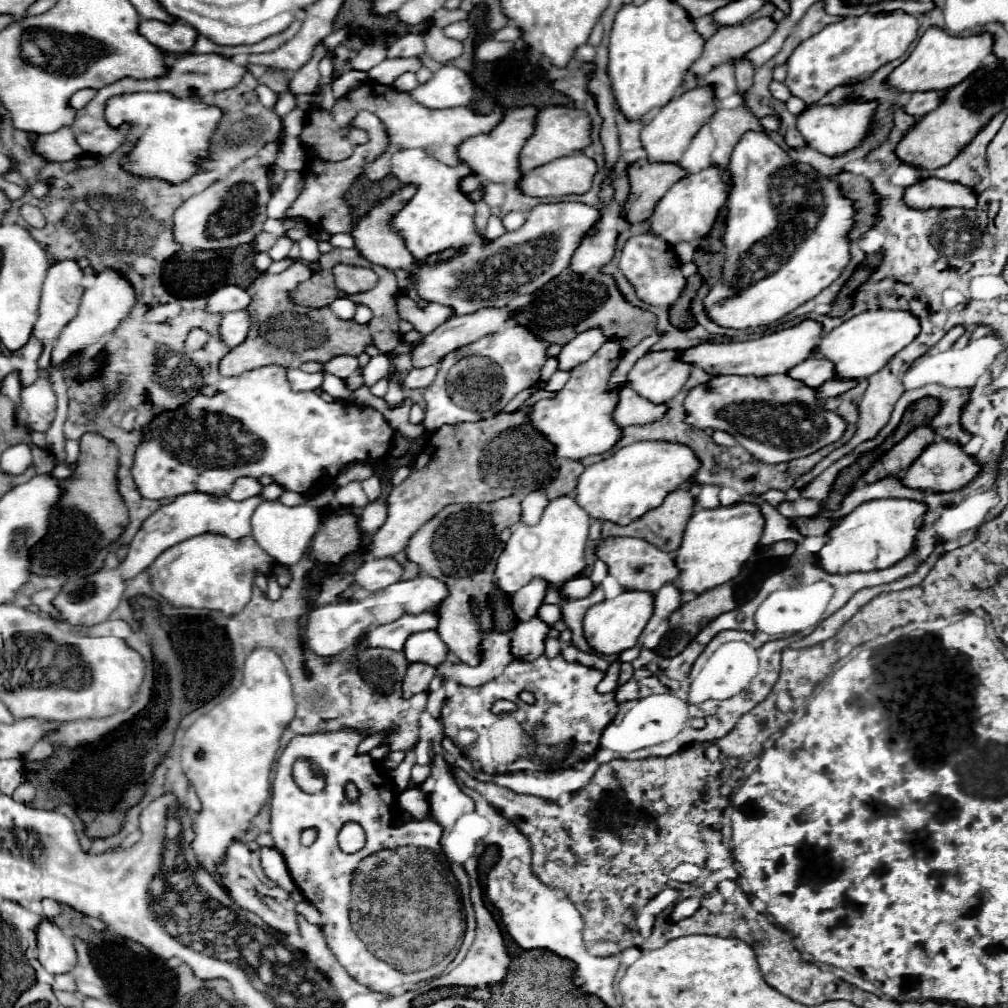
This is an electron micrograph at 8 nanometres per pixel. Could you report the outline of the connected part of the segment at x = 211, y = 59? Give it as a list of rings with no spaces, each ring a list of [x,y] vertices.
[[[189,53],[187,57],[175,59],[167,67],[167,75],[155,77],[155,79],[147,79],[145,81],[145,91],[169,91],[169,93],[173,93],[177,97],[185,97],[187,91],[191,87],[195,87],[195,89],[199,89],[199,95],[205,97],[207,93],[213,93],[213,91],[217,93],[217,91],[225,91],[225,89],[235,87],[243,79],[243,75],[245,75],[245,67],[231,63],[223,55],[215,55],[215,53],[195,55],[195,53]]]

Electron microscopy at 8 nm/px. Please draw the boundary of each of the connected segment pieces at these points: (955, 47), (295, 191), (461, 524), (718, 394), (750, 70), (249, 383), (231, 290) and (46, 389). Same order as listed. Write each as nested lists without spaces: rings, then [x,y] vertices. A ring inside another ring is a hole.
[[[931,27],[923,33],[913,53],[889,73],[889,77],[885,79],[885,85],[901,93],[949,89],[981,67],[981,61],[987,55],[991,55],[991,43],[993,43],[991,35],[987,33],[975,35],[975,37],[951,37],[943,29]]]
[[[301,171],[287,173],[285,181],[279,185],[277,191],[273,191],[271,201],[267,203],[267,217],[269,219],[279,219],[285,213],[285,209],[299,197],[301,189],[303,189]]]
[[[503,497],[493,503],[479,505],[447,505],[433,519],[429,519],[407,543],[407,561],[419,567],[419,575],[429,575],[447,585],[449,595],[435,607],[437,613],[437,633],[443,643],[461,661],[469,665],[479,663],[479,643],[481,631],[493,629],[491,609],[487,605],[487,593],[493,587],[495,571],[495,545],[499,543],[499,533],[511,523],[519,521],[521,505],[517,497]],[[471,597],[479,601],[481,617],[471,613]]]
[[[719,375],[693,387],[685,397],[685,423],[695,429],[725,431],[737,439],[757,461],[783,463],[819,451],[841,439],[845,421],[825,411],[815,399],[815,389],[793,381],[787,375],[737,377]]]
[[[739,59],[735,63],[735,77],[737,77],[737,85],[739,85],[739,91],[747,91],[753,83],[753,75],[755,75],[755,65],[747,59]]]
[[[267,365],[267,367],[259,367],[253,371],[247,371],[243,375],[237,375],[231,379],[233,385],[229,385],[229,389],[221,389],[215,395],[195,395],[193,399],[189,399],[185,405],[177,407],[175,411],[157,411],[151,421],[149,421],[149,431],[143,435],[141,443],[135,449],[135,459],[133,459],[133,481],[137,485],[137,491],[141,497],[145,499],[173,499],[185,493],[193,493],[193,491],[201,491],[201,493],[209,493],[209,495],[227,495],[231,491],[231,485],[235,483],[235,479],[239,477],[263,477],[269,475],[275,483],[279,483],[283,489],[287,491],[295,491],[299,495],[313,495],[321,489],[327,489],[333,485],[335,477],[339,475],[339,471],[349,465],[349,463],[365,463],[369,459],[379,459],[389,451],[389,443],[395,435],[395,429],[387,423],[387,419],[383,419],[383,415],[371,407],[357,407],[353,403],[345,403],[345,401],[333,401],[333,403],[325,403],[315,391],[291,391],[287,379],[285,379],[285,369],[279,365]]]
[[[227,285],[217,289],[215,293],[209,295],[207,299],[207,313],[229,313],[229,311],[239,311],[245,309],[251,303],[251,297],[245,289],[235,287],[235,285]]]
[[[41,373],[35,383],[21,389],[21,403],[15,407],[15,423],[31,431],[47,431],[55,419],[55,411],[57,395],[49,375]]]

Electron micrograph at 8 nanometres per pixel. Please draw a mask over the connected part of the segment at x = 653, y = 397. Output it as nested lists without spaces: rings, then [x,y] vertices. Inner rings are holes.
[[[649,351],[629,371],[629,383],[639,397],[659,405],[675,397],[685,385],[691,365],[675,361],[677,351]]]

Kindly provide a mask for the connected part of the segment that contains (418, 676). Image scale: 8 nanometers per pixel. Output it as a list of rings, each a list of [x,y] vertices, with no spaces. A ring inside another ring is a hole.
[[[423,663],[411,665],[405,679],[403,679],[403,687],[401,687],[403,697],[413,697],[415,693],[427,691],[433,677],[435,677],[435,667],[423,665]]]

